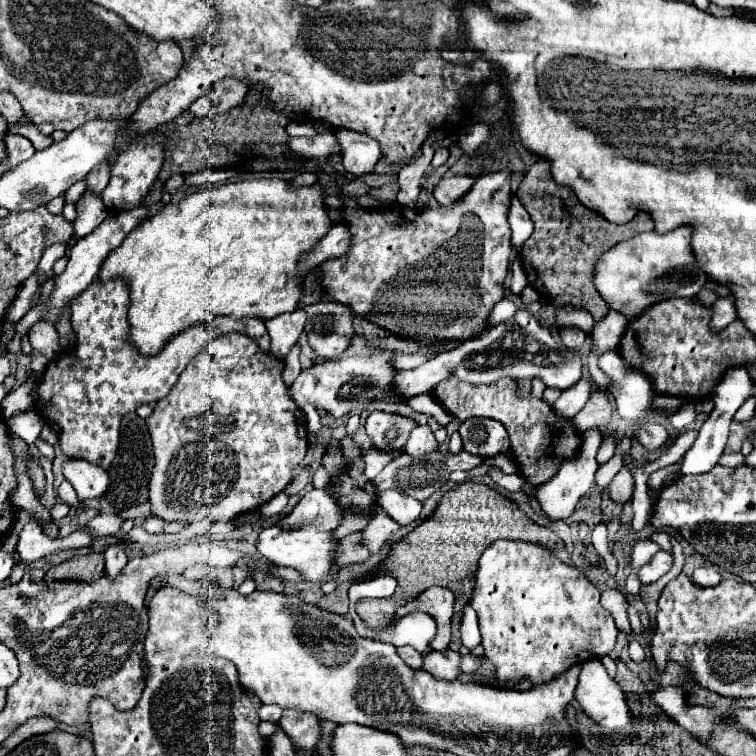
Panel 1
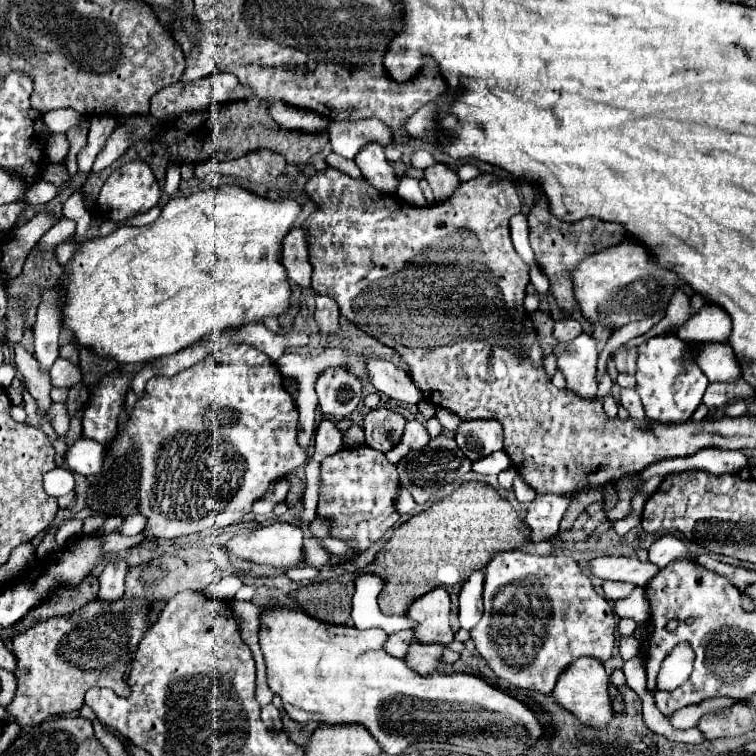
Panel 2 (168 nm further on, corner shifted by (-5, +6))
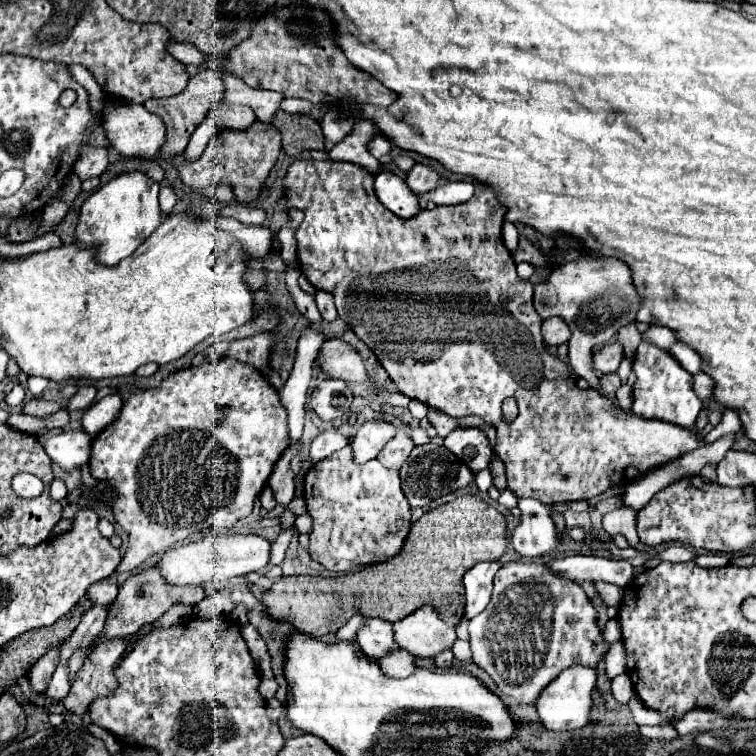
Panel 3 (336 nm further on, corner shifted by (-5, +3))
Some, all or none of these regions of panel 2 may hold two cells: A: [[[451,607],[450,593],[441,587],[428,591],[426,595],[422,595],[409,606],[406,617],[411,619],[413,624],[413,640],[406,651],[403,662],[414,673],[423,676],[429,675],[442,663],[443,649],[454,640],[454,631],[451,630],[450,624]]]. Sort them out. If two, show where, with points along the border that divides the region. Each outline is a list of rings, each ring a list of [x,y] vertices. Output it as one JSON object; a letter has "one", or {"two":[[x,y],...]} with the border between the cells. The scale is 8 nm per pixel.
{"A":{"two":[[413,640],[424,643],[437,643],[444,646]]}}

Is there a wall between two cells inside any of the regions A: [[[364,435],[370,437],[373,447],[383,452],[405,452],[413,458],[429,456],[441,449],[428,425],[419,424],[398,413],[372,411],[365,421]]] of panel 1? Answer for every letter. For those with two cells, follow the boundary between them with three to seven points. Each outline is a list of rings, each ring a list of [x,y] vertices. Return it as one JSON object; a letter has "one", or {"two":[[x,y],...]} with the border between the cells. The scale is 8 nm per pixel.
{"A":{"two":[[417,426],[409,433],[402,450]]}}

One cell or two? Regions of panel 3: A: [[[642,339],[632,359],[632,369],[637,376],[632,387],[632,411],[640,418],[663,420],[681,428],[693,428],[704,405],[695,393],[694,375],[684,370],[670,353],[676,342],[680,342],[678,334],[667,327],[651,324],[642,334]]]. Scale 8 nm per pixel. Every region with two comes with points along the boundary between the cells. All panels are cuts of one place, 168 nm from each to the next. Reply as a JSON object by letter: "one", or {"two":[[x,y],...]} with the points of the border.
{"A":{"two":[[643,341],[652,341],[669,351]]}}

